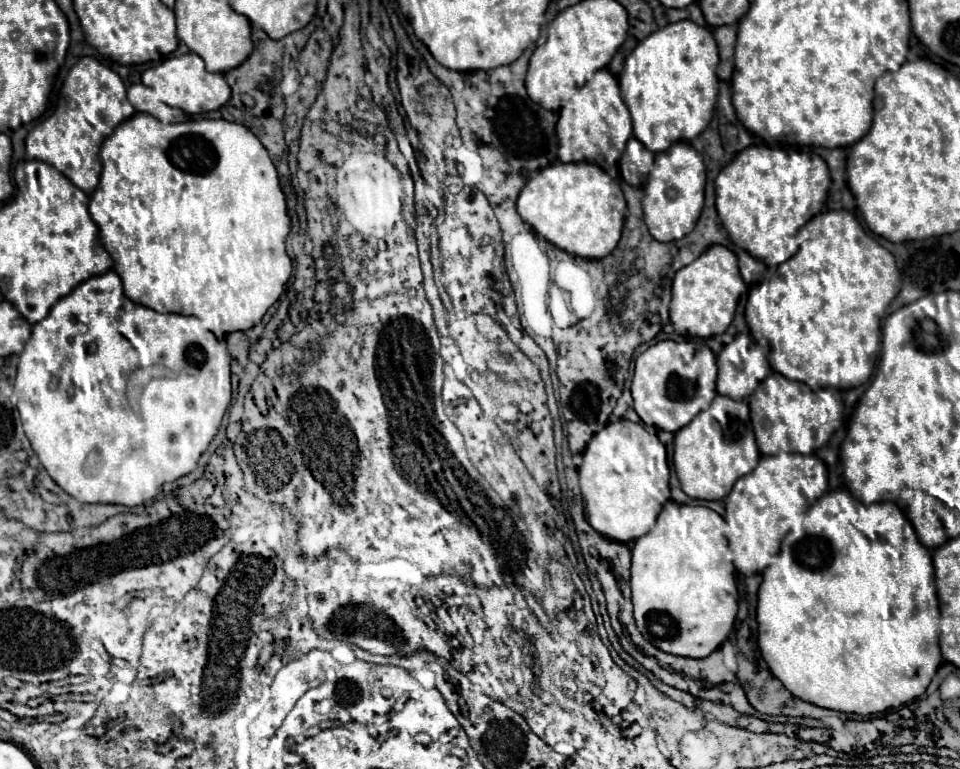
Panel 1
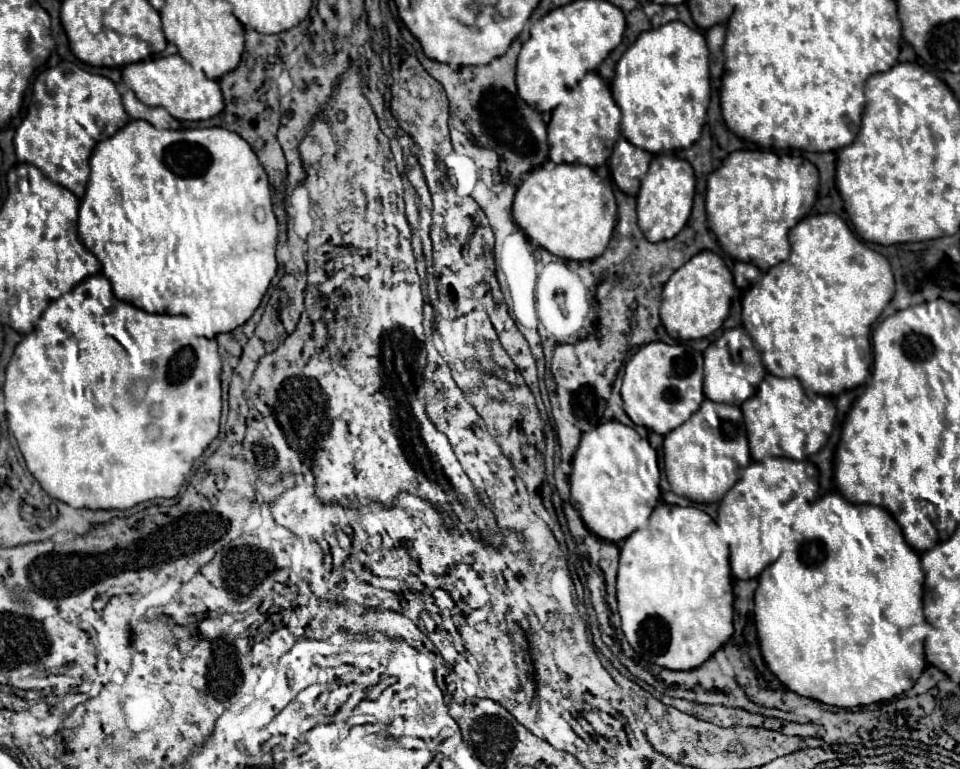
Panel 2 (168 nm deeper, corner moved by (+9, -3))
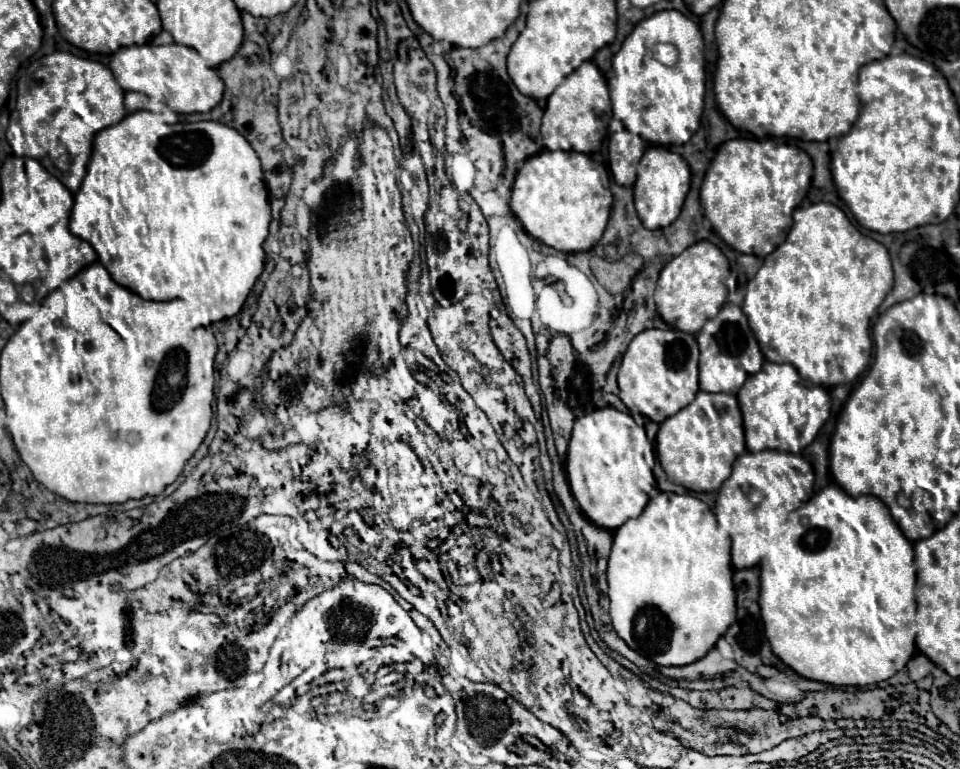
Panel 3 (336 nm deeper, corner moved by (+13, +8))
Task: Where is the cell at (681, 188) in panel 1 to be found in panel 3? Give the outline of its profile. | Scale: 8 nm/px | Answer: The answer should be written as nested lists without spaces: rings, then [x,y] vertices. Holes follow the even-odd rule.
[[[650,147],[638,163],[638,179],[634,183],[634,205],[646,229],[668,227],[680,215],[682,203],[690,189],[690,167],[682,155],[666,147]]]

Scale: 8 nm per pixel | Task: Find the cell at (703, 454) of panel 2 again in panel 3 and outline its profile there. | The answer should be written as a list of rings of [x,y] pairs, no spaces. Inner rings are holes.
[[[700,391],[688,407],[660,423],[656,455],[668,479],[690,491],[716,491],[730,477],[732,463],[746,451],[742,413],[730,393]]]

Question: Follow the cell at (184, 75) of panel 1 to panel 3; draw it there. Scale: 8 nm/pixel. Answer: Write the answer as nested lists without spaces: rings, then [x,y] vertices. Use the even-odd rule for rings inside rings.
[[[178,43],[124,47],[112,55],[110,69],[124,91],[138,91],[148,97],[162,95],[176,113],[210,111],[220,103],[224,93],[224,83],[218,73],[210,69],[194,49]]]

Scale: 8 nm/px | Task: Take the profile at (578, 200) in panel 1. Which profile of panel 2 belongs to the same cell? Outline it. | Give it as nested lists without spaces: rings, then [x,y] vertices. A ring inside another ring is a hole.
[[[548,160],[522,180],[514,206],[514,220],[526,236],[566,260],[592,260],[604,254],[614,224],[616,200],[612,186],[602,180],[590,166],[584,164],[555,164]]]

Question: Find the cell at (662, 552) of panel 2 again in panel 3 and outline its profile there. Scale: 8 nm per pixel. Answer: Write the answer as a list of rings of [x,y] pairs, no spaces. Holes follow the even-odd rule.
[[[658,493],[640,517],[628,519],[614,533],[608,559],[610,617],[616,633],[630,649],[658,665],[690,665],[702,659],[736,619],[730,537],[720,531],[716,515],[692,495]]]

